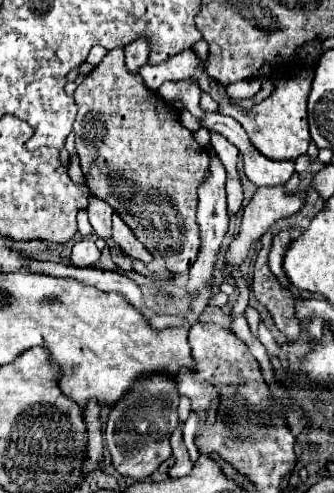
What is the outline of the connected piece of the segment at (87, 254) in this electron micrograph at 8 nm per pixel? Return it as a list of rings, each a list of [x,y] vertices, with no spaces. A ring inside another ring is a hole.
[[[90,239],[76,241],[72,247],[72,265],[74,267],[88,267],[100,259],[100,249]]]

